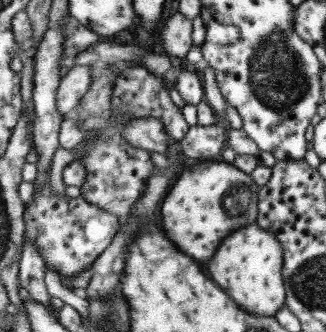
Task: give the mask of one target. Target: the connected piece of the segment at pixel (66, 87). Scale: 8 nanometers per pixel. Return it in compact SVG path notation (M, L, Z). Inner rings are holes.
M75 65L61 80L57 92L58 112L63 116L72 113L81 105L82 97L90 90L93 83L93 68L90 65Z

